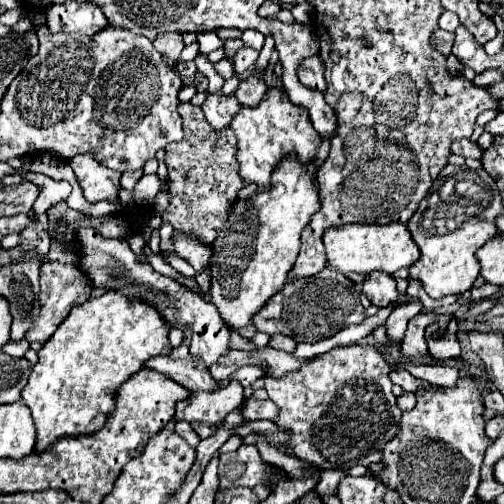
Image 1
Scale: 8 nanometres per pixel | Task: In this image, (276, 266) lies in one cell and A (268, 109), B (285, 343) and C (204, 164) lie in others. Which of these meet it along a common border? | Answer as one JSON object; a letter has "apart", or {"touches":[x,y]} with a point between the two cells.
{"A":{"touches":[279,163]},"B":"apart","C":{"touches":[225,222]}}

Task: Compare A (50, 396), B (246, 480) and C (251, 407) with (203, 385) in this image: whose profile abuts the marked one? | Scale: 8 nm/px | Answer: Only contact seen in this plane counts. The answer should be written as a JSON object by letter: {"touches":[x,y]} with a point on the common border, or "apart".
{"A":{"touches":[157,356]},"B":"apart","C":"apart"}

